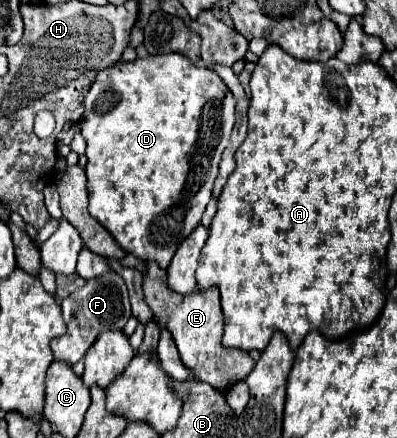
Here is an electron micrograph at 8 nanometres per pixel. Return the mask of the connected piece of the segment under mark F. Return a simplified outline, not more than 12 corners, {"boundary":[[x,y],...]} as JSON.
{"boundary":[[108,271],[62,301],[68,333],[50,347],[74,365],[102,331],[130,319],[126,283]]}

